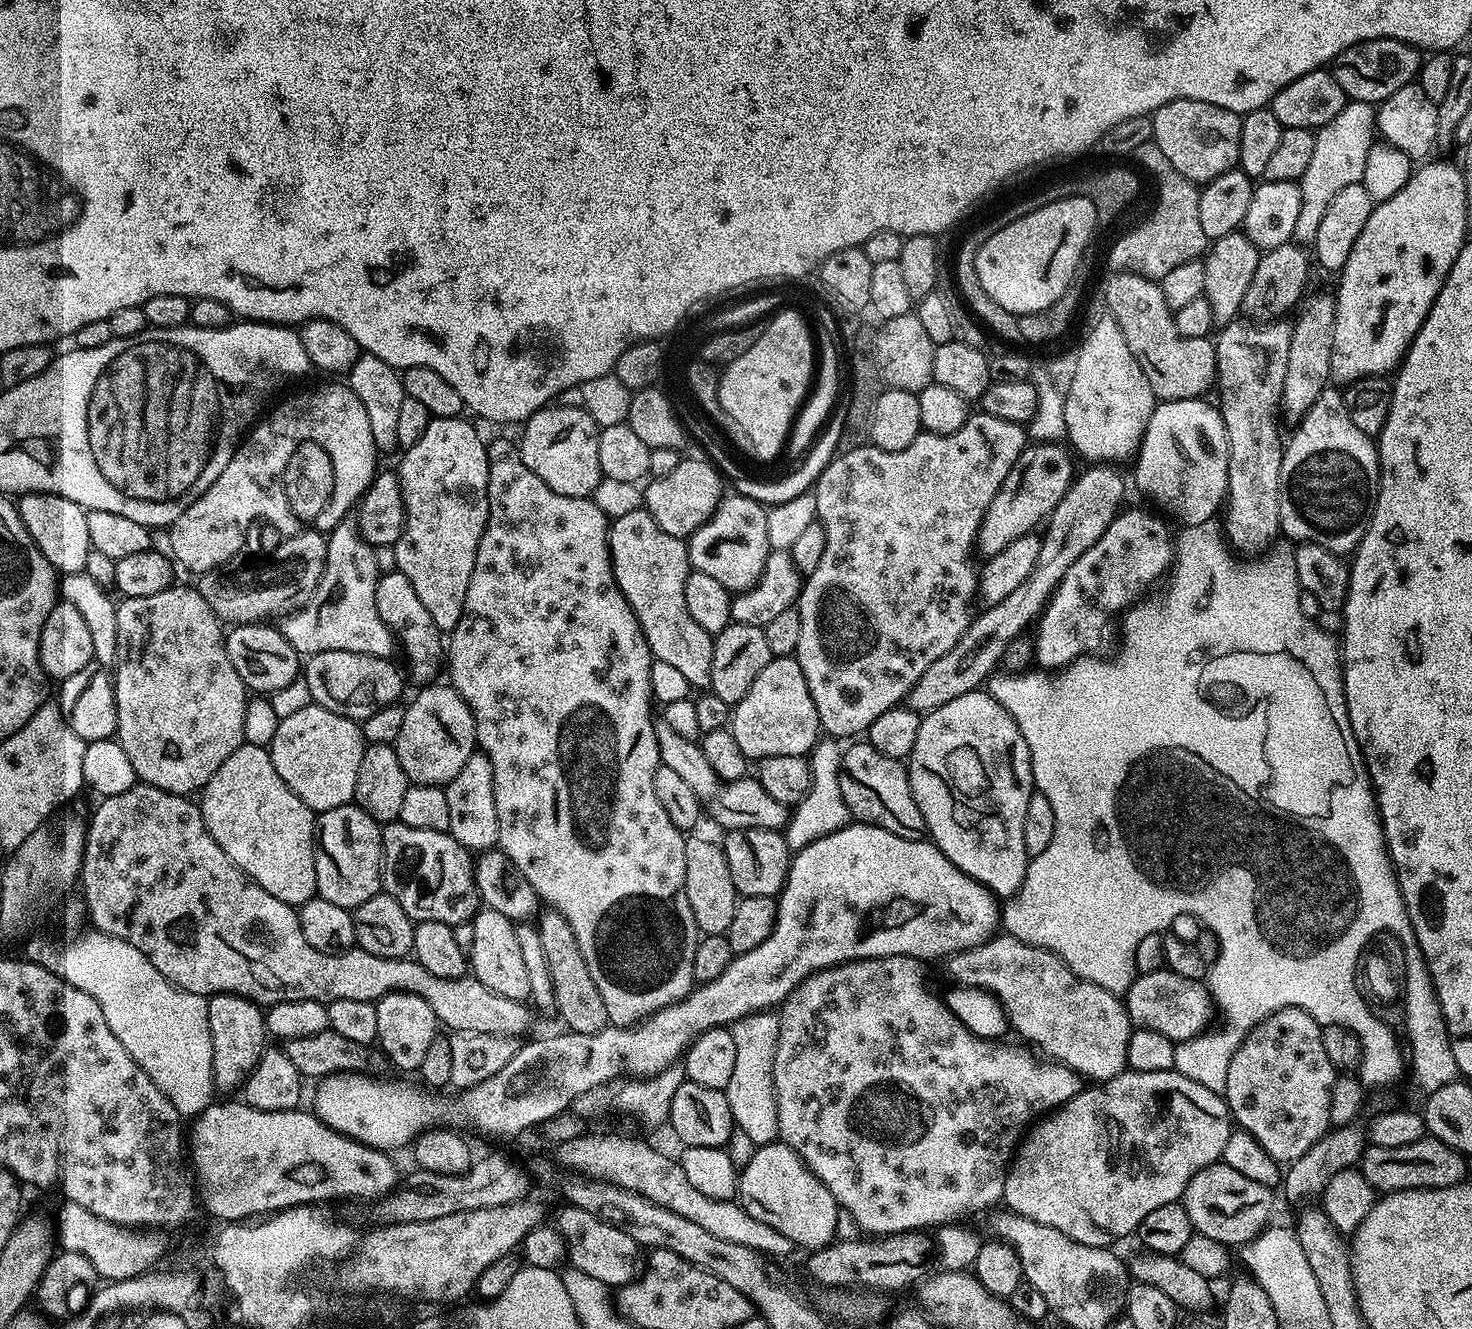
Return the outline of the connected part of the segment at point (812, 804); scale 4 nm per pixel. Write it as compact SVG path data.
M821 738L810 753L812 765L812 785L810 790L800 799L800 803L791 809L788 822L782 829L784 841L789 849L799 850L818 842L818 838L834 834L842 830L850 822L850 813L842 798L840 785L840 757L842 748L835 739Z

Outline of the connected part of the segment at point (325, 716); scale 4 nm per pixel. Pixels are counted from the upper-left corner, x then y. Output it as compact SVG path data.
M318 703L307 704L289 716L279 717L274 738L270 745L274 770L278 770L278 778L302 798L302 802L313 813L334 810L343 804L351 804L354 800L354 782L358 782L358 765L362 762L362 754L366 747L361 725L357 721L334 714Z

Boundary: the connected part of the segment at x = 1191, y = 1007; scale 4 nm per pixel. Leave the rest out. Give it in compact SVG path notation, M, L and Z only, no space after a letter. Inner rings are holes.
M1171 970L1137 975L1126 993L1128 1019L1136 1028L1158 1030L1173 1042L1191 1042L1209 1027L1208 1019L1214 1016L1212 993L1201 981L1182 978Z

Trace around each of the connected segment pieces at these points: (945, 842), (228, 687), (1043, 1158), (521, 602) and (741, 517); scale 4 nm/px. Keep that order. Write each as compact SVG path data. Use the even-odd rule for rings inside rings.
M986 690L961 694L958 698L946 702L944 706L938 706L933 709L921 719L918 726L918 742L914 742L914 750L906 758L906 767L912 797L922 814L922 818L926 818L928 836L932 843L942 850L942 854L946 854L946 858L950 858L950 862L954 862L954 866L958 866L958 870L962 870L967 876L974 878L984 885L985 888L991 890L993 896L997 898L1011 898L1015 896L1024 882L1024 876L1028 873L1030 857L1026 848L1026 838L1022 834L1022 828L1026 818L1026 806L1032 797L1034 785L1032 783L1030 746L1026 746L1026 738L1022 738L1022 730L1018 730L1014 718L1010 718L1010 714L1006 714L1003 706Z
M173 586L162 590L162 594L146 594L146 598L124 598L116 605L116 617L118 618L118 644L116 646L116 658L114 661L114 687L116 689L116 735L126 757L130 758L130 764L136 771L137 781L154 786L158 790L172 792L176 796L188 796L196 794L203 789L210 778L245 743L244 738L244 712L248 709L250 699L249 689L245 688L242 678L238 678L238 670L230 666L230 658L226 658L226 646L224 645L225 629L222 627L220 617L210 610L206 598L202 598L199 587L179 588Z
M1125 1070L1114 1078L1093 1083L1088 1087L1085 1087L1074 1098L1067 1100L1061 1108L1047 1113L1031 1129L1031 1132L1033 1131L1032 1136L1030 1132L1023 1137L1022 1143L1017 1147L1012 1162L1008 1166L1008 1177L1004 1183L1002 1200L1011 1211L1017 1212L1020 1216L1028 1216L1039 1224L1050 1226L1054 1230L1066 1234L1074 1242L1082 1242L1086 1246L1107 1248L1115 1245L1115 1240L1120 1240L1123 1236L1130 1235L1131 1232L1133 1235L1139 1229L1142 1218L1146 1218L1146 1214L1158 1210L1158 1206L1177 1203L1183 1197L1189 1182L1201 1170L1211 1167L1212 1164L1217 1163L1223 1157L1226 1142L1234 1130L1234 1121L1221 1093L1210 1090L1206 1086L1202 1086L1202 1082L1194 1082L1194 1078L1186 1078L1182 1073L1175 1070L1171 1072L1133 1072Z
M489 439L486 447L488 449L488 521L484 527L482 538L478 542L478 554L474 558L474 574L470 574L470 590L466 590L466 602L462 610L462 618L458 622L458 626L452 628L446 640L449 676L447 679L450 681L451 687L456 689L456 693L470 706L476 723L476 742L479 751L488 756L492 763L492 769L494 770L494 806L498 810L499 851L504 852L510 858L512 867L524 875L526 882L530 882L530 886L534 886L537 897L543 903L545 900L548 903L545 905L551 906L555 911L563 914L566 920L570 922L570 928L574 930L574 936L578 942L578 950L582 950L582 958L586 958L586 967L590 969L590 978L594 978L594 986L598 986L598 994L602 994L602 1002L606 1006L609 1025L635 1026L640 1023L642 1018L650 1017L658 1010L675 1004L676 1001L684 999L689 992L693 991L694 950L698 939L694 910L690 910L690 898L686 898L686 850L684 849L686 836L681 829L674 826L674 822L670 822L670 814L666 814L666 810L662 810L662 802L658 802L658 794L654 794L654 774L657 768L661 767L660 751L654 734L654 715L652 716L654 704L652 691L650 690L650 666L654 657L650 646L646 642L644 632L640 629L640 624L634 613L632 613L632 608L620 592L620 588L616 585L616 579L612 574L612 560L608 554L608 525L610 520L605 516L603 510L595 504L592 498L563 496L554 490L550 490L550 486L546 486L546 482L542 482L542 478L538 478L538 474L534 474L534 470L530 470L530 466L526 466L526 462L520 460L519 447L513 441L511 444L508 440L491 441Z
M739 494L725 495L713 514L687 537L688 562L695 571L710 574L733 594L744 592L758 582L769 554L766 538L765 505Z

